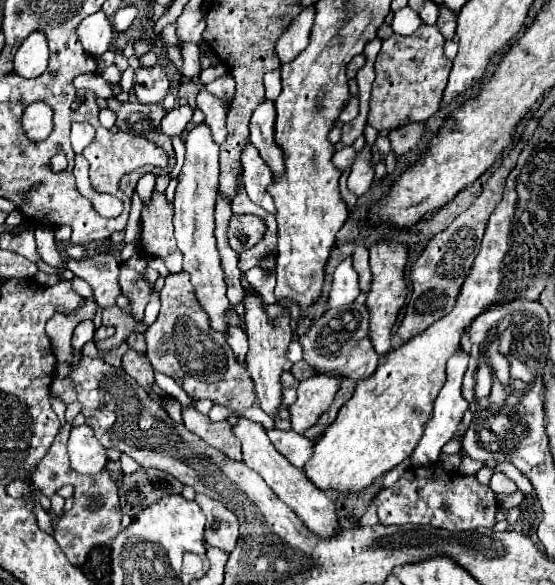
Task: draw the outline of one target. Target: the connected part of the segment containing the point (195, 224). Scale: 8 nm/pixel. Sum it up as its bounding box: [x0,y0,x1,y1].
[174,124,230,332]

